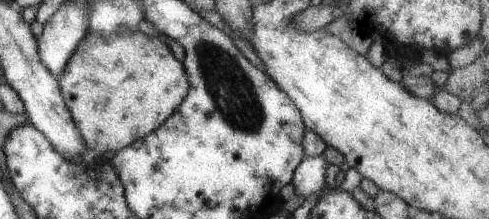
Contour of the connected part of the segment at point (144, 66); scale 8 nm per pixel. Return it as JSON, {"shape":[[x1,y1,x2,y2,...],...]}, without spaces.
{"shape":[[130,31,129,33,120,33,115,35,88,33,72,53,65,69,57,76,57,83,60,87,65,105,68,112,75,122,76,128,82,135,83,141,87,144,87,148,92,148,97,154,102,156,107,152,116,152,132,145,134,142,142,140,148,136,153,130,156,130,169,116,172,116,180,103,184,100,186,93,189,91,189,82,186,71,181,61,178,61,170,47,164,42,162,37,148,36,140,31]]}

